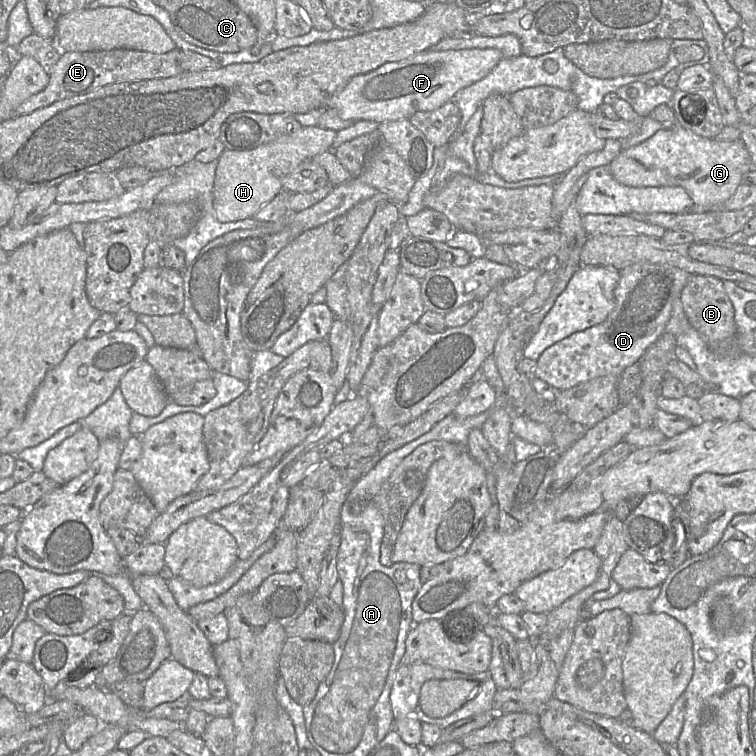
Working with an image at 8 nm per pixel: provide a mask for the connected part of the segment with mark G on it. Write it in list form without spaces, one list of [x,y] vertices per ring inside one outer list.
[[[677,123],[665,125],[644,142],[623,149],[608,165],[613,177],[631,187],[680,186],[693,200],[695,209],[718,209],[742,183],[743,176],[752,169],[752,160],[744,143],[738,139],[724,141],[704,138]]]

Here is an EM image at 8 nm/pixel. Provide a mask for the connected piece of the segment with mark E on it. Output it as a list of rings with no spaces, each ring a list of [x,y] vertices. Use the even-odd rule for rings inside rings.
[[[178,48],[163,54],[134,49],[61,52],[59,61],[49,75],[48,85],[19,105],[15,116],[29,114],[56,101],[82,95],[109,84],[176,76],[182,72],[178,64],[179,53],[180,49]]]

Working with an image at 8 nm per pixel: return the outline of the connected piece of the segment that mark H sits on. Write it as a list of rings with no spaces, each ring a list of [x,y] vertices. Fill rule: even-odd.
[[[305,126],[296,133],[282,136],[250,150],[225,149],[218,158],[213,200],[216,218],[220,222],[234,222],[253,217],[283,188],[282,179],[301,163],[331,150],[337,131],[316,126]]]

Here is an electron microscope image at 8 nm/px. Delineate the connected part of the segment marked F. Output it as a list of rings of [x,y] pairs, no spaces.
[[[472,48],[461,50],[425,50],[405,60],[388,62],[377,69],[356,75],[336,94],[326,107],[334,108],[343,120],[385,121],[409,119],[421,111],[432,111],[448,101],[456,93],[484,78],[503,58],[496,48]]]

